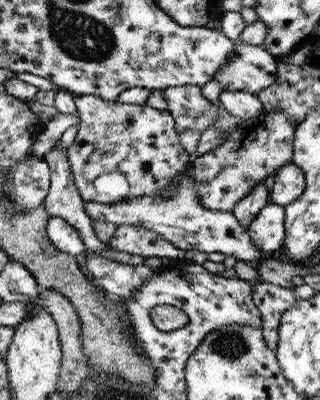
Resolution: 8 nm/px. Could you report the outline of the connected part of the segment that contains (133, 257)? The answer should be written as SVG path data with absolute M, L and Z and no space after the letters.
M57 141L51 150L43 157L49 164L49 170L52 172L52 185L50 193L48 194L46 201L43 203L49 216L60 217L63 218L62 220L65 222L68 222L68 224L70 224L74 230L78 232L78 236L82 238L84 244L87 246L88 252L100 254L100 256L103 256L106 259L131 264L132 266L149 263L150 261L145 259L143 256L138 256L137 254L126 254L125 252L120 252L119 250L112 250L111 246L108 246L108 244L103 244L95 236L95 232L92 228L92 219L86 214L86 210L84 209L84 204L86 204L86 202L82 199L82 197L80 197L70 170L67 149L68 148L63 149L62 147L59 147Z

